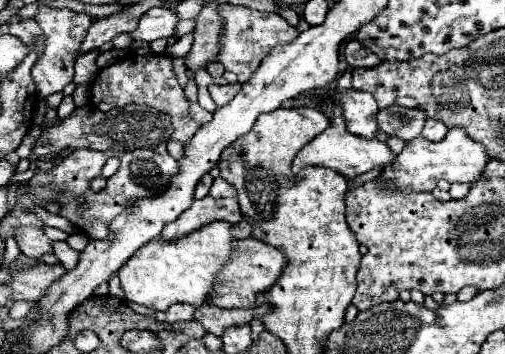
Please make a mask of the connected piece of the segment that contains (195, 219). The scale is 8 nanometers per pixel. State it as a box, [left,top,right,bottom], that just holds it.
[161,196,241,240]

